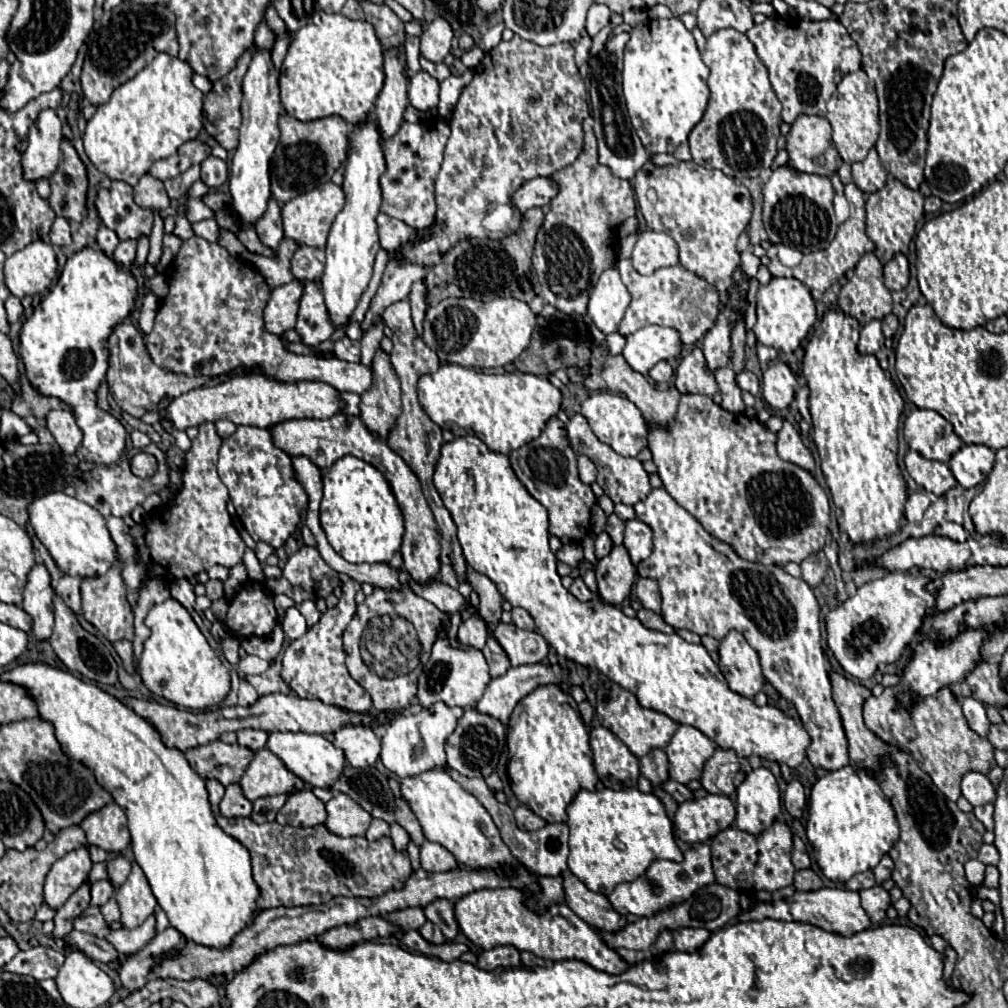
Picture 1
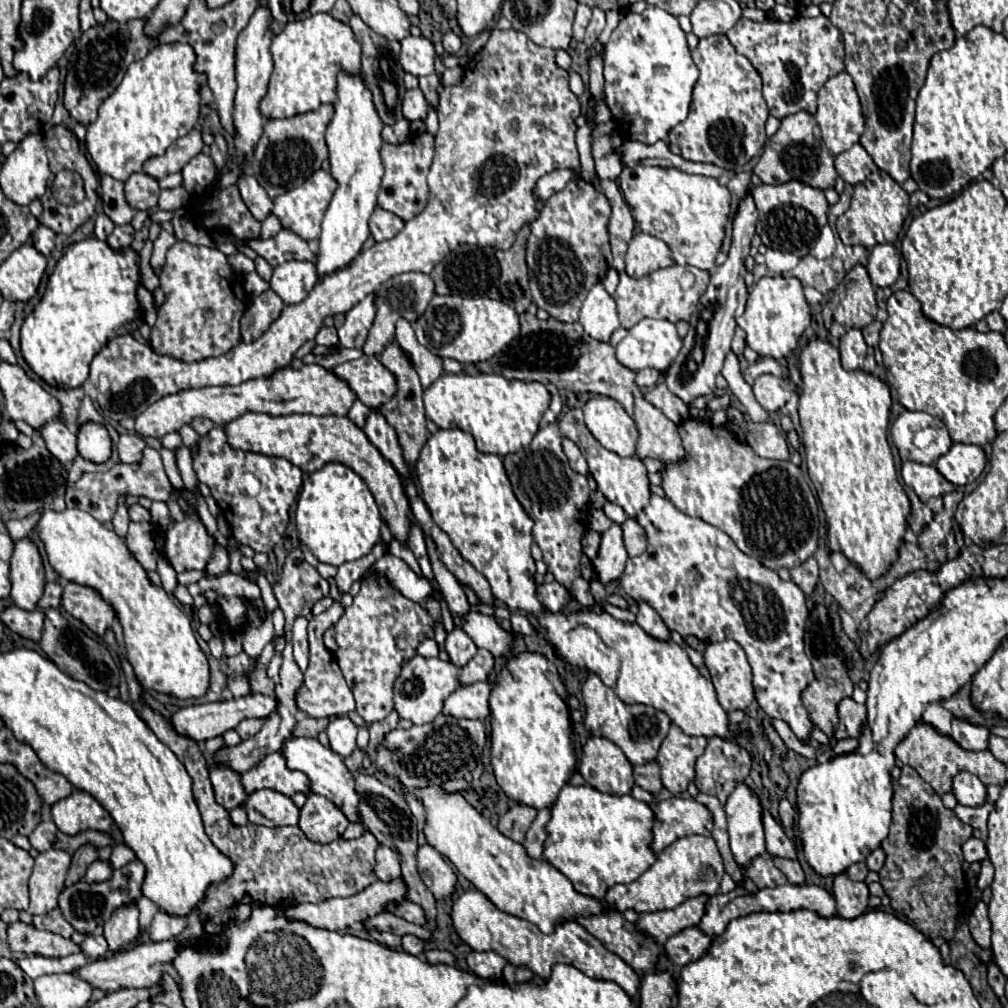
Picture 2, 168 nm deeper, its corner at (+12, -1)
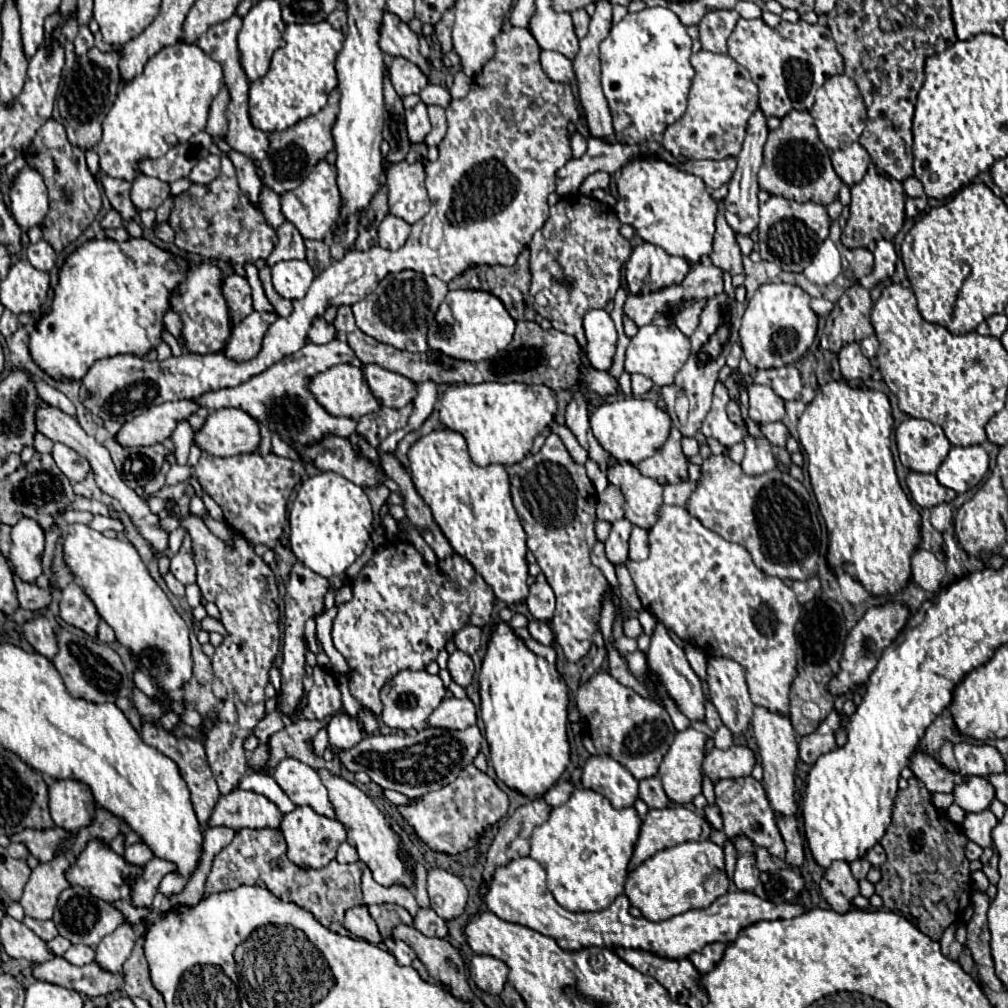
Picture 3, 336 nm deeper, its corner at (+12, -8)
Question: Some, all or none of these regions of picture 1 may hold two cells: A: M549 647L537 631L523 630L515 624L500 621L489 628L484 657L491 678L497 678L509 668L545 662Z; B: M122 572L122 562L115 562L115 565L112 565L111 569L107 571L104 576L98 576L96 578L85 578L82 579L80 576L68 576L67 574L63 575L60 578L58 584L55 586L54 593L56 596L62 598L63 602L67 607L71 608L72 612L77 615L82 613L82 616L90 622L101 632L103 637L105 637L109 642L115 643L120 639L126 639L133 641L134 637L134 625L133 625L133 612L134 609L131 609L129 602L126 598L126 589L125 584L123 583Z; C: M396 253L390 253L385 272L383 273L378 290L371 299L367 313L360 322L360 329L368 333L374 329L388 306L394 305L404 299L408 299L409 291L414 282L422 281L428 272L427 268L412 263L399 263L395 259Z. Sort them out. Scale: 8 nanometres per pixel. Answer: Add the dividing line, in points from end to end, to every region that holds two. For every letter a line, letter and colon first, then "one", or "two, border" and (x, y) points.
A: two, border (490, 634), (506, 654), (511, 667)
B: two, border (82, 579), (79, 582), (82, 612)
C: one

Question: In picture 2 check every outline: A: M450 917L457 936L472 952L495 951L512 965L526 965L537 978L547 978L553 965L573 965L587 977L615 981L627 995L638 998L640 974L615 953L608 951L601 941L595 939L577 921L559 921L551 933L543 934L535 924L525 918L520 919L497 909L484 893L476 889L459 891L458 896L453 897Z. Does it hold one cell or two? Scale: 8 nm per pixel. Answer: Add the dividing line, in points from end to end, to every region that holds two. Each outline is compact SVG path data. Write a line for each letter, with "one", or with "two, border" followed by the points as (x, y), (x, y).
A: one

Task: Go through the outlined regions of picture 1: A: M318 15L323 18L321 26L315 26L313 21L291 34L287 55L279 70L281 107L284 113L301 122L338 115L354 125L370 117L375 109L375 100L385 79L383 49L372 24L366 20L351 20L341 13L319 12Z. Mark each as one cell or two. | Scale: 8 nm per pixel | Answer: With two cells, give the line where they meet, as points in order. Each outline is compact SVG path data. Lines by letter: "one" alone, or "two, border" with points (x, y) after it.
A: one

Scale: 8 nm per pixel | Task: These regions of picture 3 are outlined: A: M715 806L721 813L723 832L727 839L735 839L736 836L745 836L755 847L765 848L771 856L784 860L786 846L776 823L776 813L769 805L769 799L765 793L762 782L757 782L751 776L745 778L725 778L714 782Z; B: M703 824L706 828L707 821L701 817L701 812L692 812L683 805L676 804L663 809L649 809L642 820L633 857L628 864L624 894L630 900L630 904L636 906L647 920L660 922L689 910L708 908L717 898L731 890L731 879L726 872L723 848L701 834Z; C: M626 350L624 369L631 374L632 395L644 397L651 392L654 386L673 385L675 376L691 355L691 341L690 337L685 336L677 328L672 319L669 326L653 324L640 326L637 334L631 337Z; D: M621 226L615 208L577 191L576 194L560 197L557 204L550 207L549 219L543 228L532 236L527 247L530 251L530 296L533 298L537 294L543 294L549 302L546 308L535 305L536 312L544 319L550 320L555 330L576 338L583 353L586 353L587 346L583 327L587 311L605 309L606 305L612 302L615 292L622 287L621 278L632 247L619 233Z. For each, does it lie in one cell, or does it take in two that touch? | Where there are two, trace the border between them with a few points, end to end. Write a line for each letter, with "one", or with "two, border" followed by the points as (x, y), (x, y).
A: one
B: two, border (704, 837), (665, 847), (645, 859), (628, 873)
C: two, border (631, 375), (633, 373), (642, 373), (654, 385)
D: one

